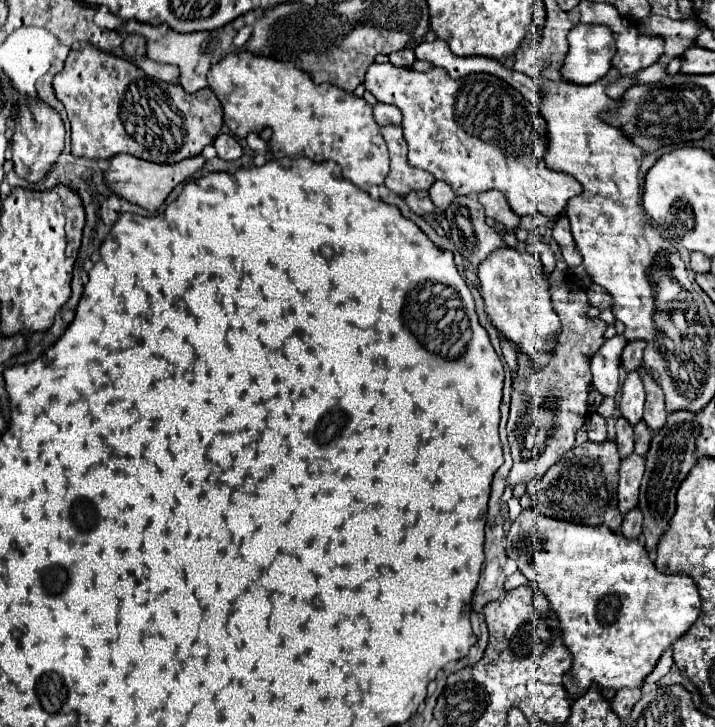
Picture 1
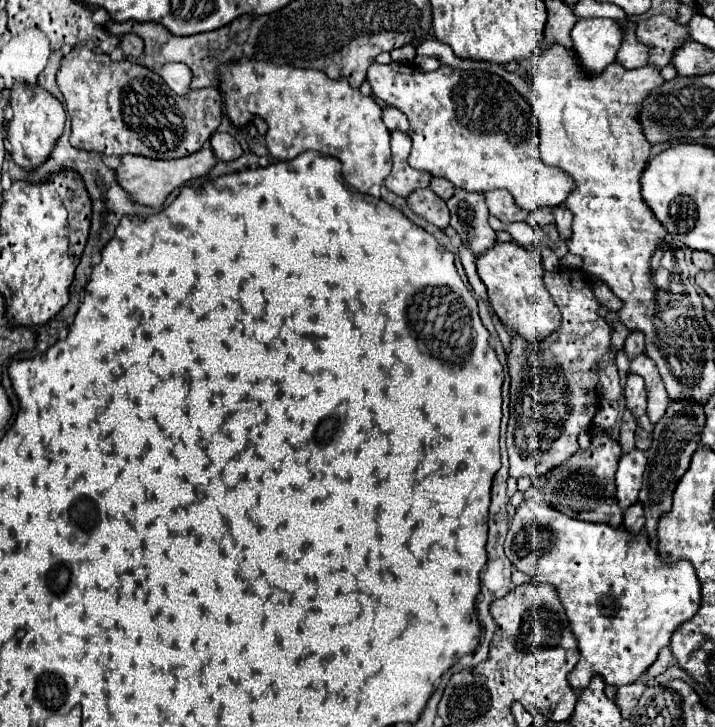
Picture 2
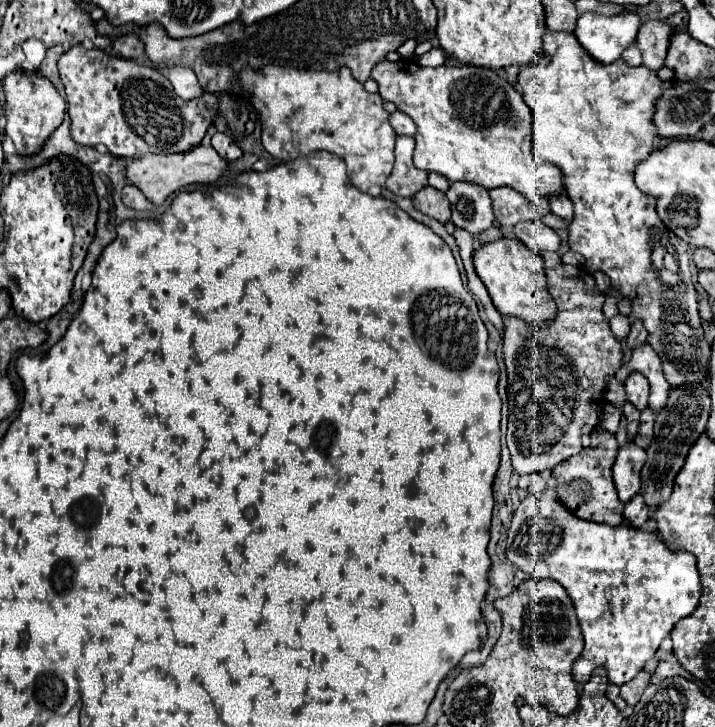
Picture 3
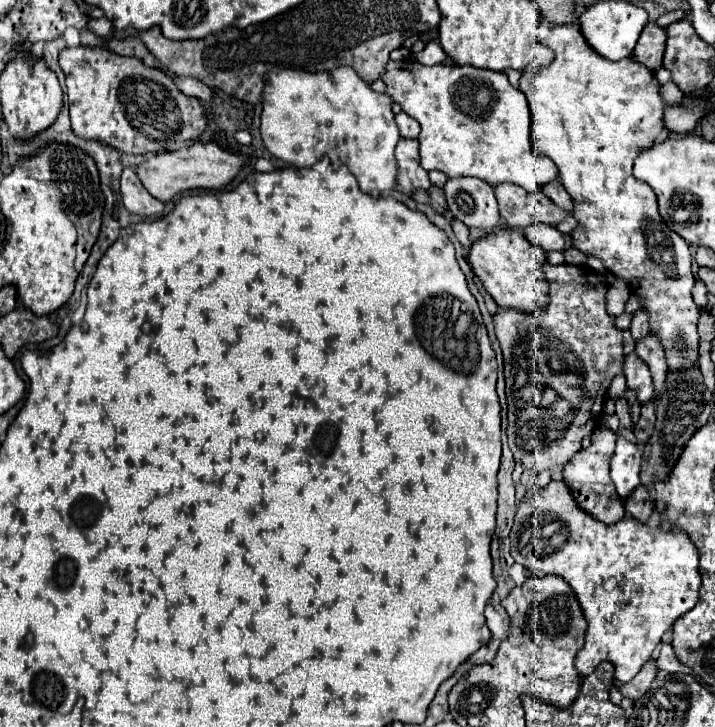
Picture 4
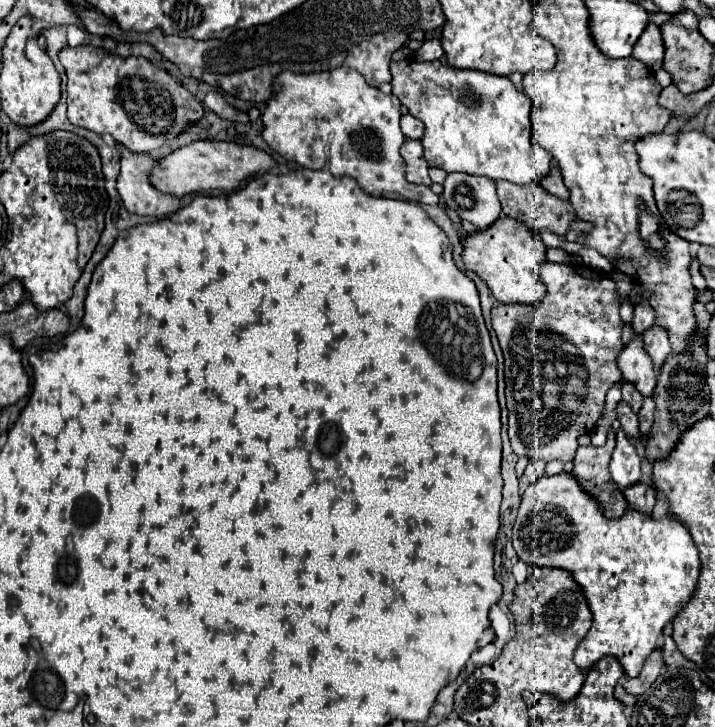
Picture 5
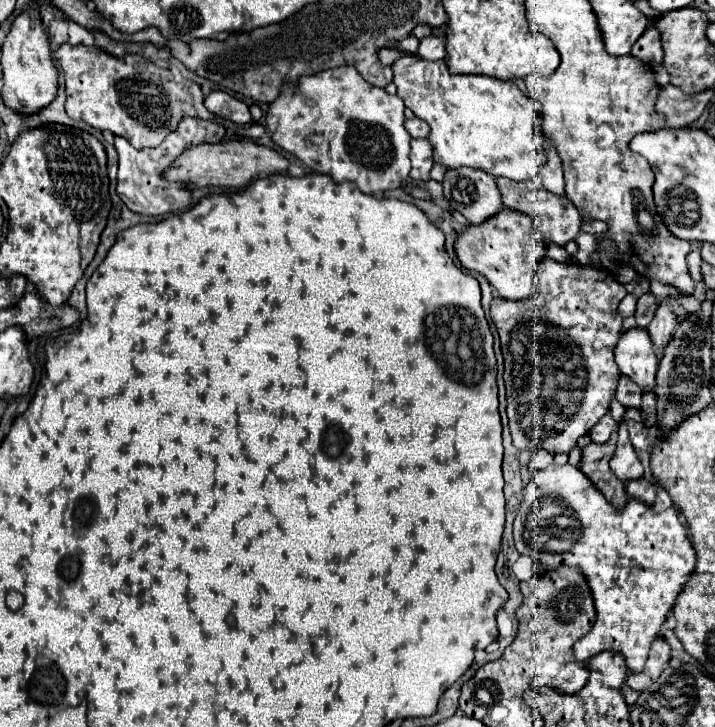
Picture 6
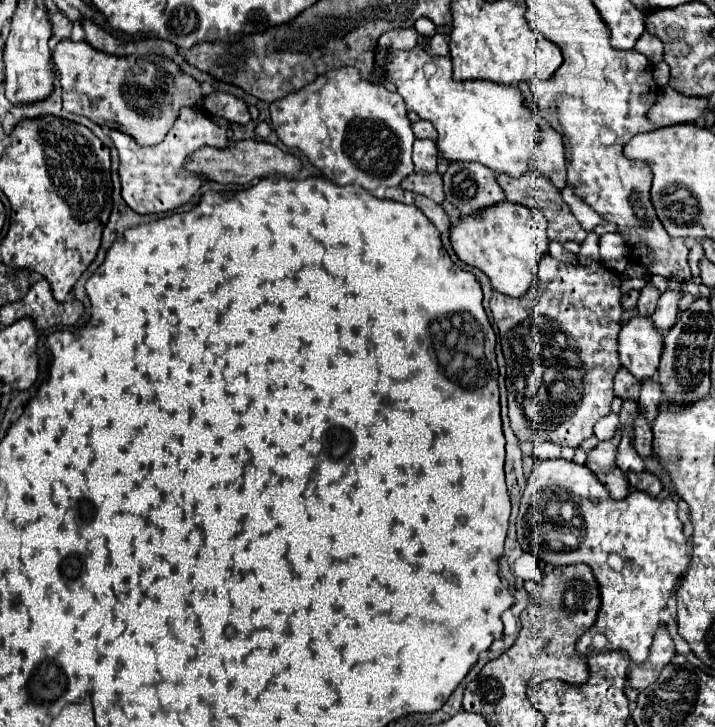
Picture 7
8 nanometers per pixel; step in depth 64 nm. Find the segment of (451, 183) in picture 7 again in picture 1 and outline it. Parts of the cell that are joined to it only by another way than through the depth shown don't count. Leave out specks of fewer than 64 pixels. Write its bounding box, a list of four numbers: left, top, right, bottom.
[446,196,504,266]

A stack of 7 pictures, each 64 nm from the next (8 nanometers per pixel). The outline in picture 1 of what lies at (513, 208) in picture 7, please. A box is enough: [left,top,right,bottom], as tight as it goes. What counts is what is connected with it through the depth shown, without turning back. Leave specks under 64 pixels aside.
[478,246,560,366]

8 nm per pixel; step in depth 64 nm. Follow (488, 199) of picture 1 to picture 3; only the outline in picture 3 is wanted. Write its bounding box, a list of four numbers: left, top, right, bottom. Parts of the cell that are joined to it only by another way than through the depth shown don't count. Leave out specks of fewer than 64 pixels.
[490,188,550,230]

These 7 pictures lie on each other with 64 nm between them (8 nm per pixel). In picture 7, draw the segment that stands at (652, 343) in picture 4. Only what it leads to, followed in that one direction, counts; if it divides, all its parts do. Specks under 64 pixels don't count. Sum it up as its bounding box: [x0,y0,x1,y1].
[652,278,688,332]

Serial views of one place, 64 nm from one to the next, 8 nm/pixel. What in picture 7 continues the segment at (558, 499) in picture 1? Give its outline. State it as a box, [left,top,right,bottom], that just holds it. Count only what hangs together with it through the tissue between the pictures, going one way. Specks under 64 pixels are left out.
[586,430,630,500]

